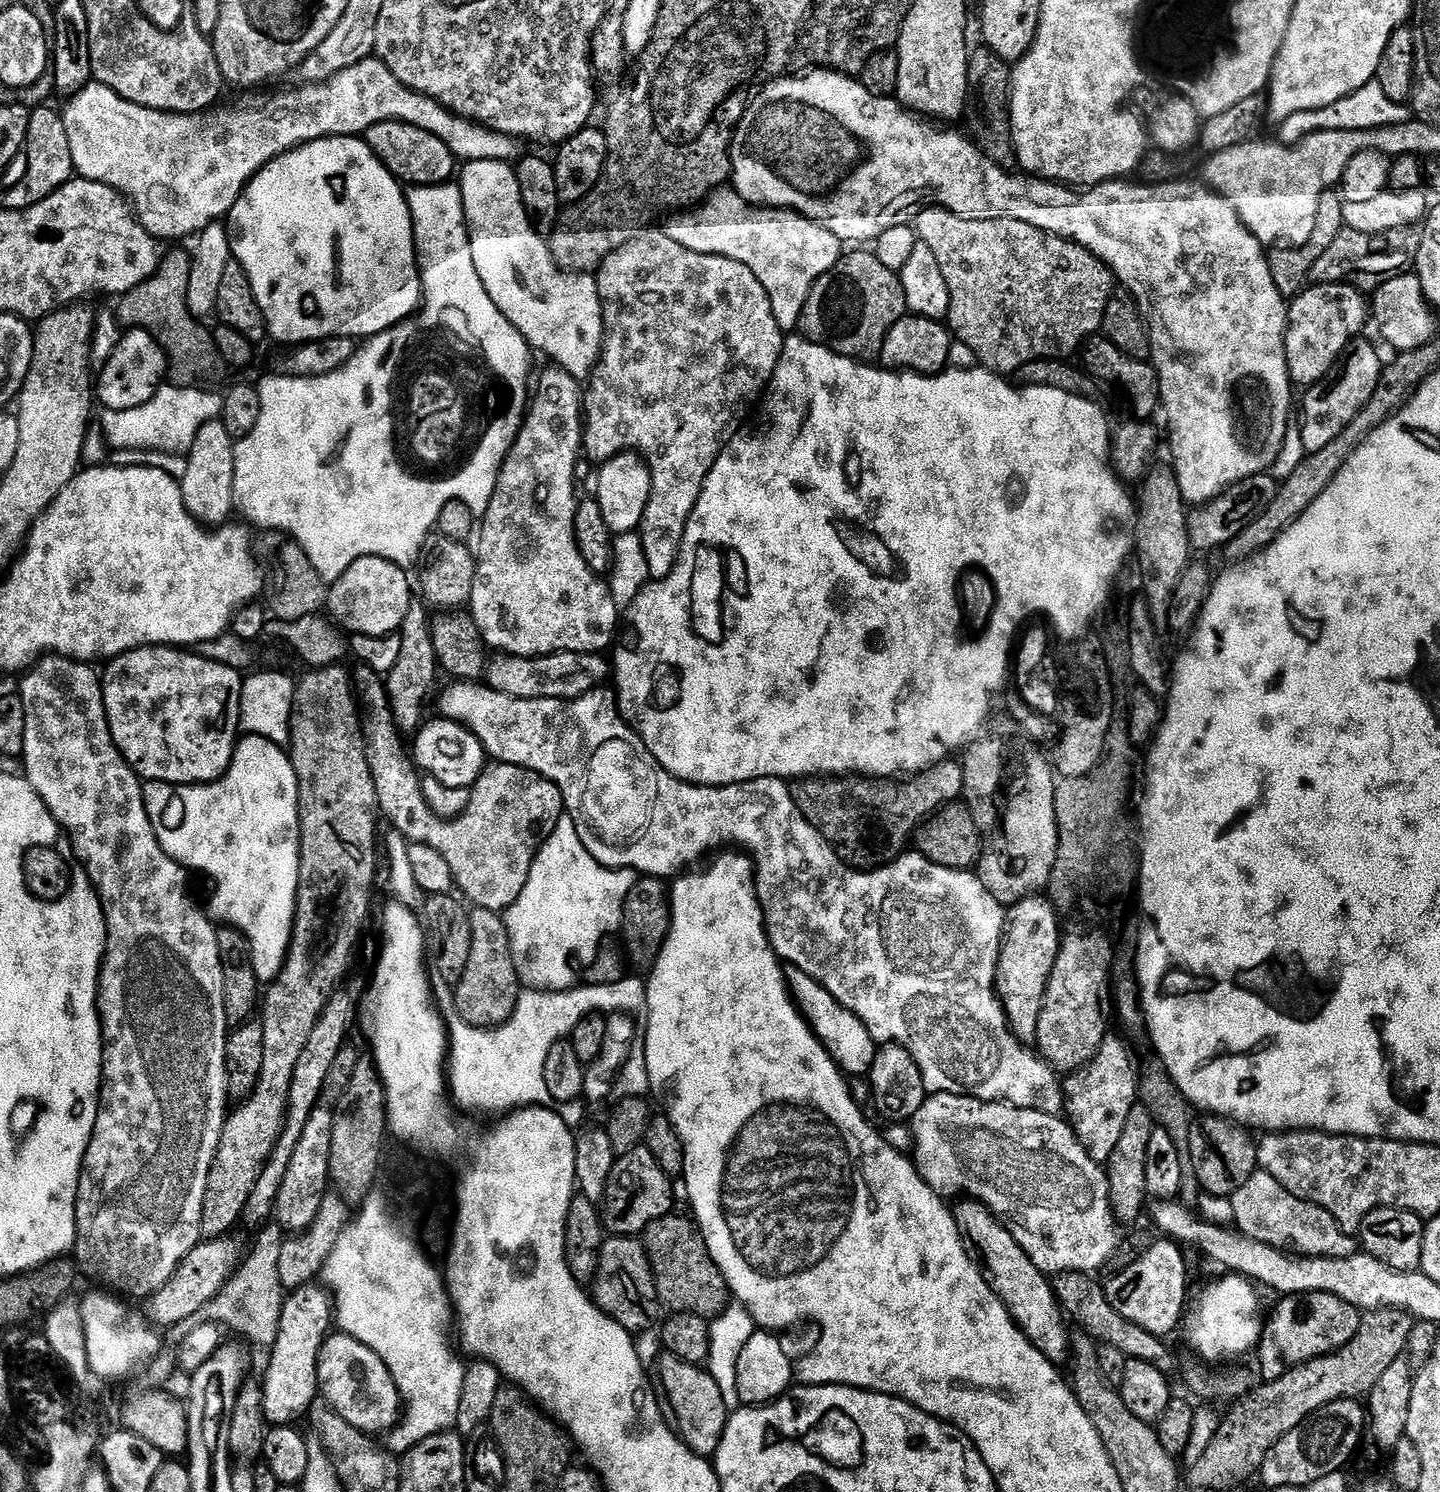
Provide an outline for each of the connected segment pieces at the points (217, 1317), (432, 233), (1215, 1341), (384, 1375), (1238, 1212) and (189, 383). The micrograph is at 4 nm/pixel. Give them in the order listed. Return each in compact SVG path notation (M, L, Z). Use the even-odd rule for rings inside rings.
M270 1222L266 1225L263 1225L257 1232L259 1232L248 1256L245 1258L244 1262L243 1260L239 1263L239 1266L233 1271L232 1275L228 1277L227 1283L224 1284L222 1290L218 1292L218 1294L210 1300L210 1302L206 1302L205 1305L201 1307L196 1313L190 1314L187 1318L182 1318L181 1322L174 1323L169 1325L163 1332L165 1332L164 1336L161 1335L161 1342L160 1347L157 1349L157 1352L153 1355L153 1358L151 1359L151 1362L149 1363L149 1370L148 1370L148 1380L150 1383L149 1385L152 1386L164 1386L172 1376L172 1374L178 1370L179 1365L179 1351L180 1346L182 1342L186 1340L187 1335L191 1333L191 1331L198 1330L201 1326L206 1326L210 1324L214 1324L217 1326L225 1326L226 1324L228 1327L237 1330L238 1333L242 1334L244 1337L248 1338L252 1343L258 1345L258 1346L264 1346L264 1348L271 1348L274 1342L277 1340L278 1336L278 1326L281 1322L281 1310L284 1308L284 1301L285 1301L285 1295L284 1295L284 1289L281 1286L281 1279L278 1276L278 1263L279 1263L279 1255L282 1254L282 1246L284 1245L284 1241L286 1239L285 1233L281 1226L276 1222Z
M459 183L425 184L407 189L408 209L412 215L412 229L416 235L416 259L420 270L422 288L433 288L438 304L452 304L464 308L472 332L480 336L484 352L488 352L488 308L480 308L486 286L474 270L474 254L470 250L468 220L464 216L464 203Z
M1228 1274L1225 1277L1225 1280L1220 1280L1205 1290L1204 1297L1200 1300L1200 1309L1196 1312L1195 1351L1205 1361L1236 1356L1239 1352L1250 1351L1251 1348L1253 1351L1260 1343L1260 1300L1256 1297L1257 1289L1253 1281L1239 1274Z
M332 1334L325 1340L316 1363L316 1383L319 1395L328 1407L360 1432L377 1434L380 1430L387 1431L401 1419L400 1392L390 1370L386 1370L386 1362L382 1362L370 1346L358 1342L353 1336Z
M1258 1170L1245 1184L1239 1185L1230 1197L1230 1203L1235 1227L1249 1240L1257 1240L1259 1244L1300 1258L1342 1260L1357 1255L1357 1241L1340 1227L1334 1227L1324 1208L1290 1194L1268 1172Z
M174 250L168 256L161 259L156 273L144 283L140 283L134 290L125 293L119 299L118 310L115 309L117 323L126 330L144 328L156 338L156 343L166 353L166 360L169 368L166 372L167 383L180 389L209 389L219 378L221 370L224 370L223 363L217 352L213 335L204 334L200 328L201 324L197 317L191 314L187 305L188 281L190 279L191 255L182 250Z

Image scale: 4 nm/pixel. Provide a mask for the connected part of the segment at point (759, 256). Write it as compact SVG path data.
M728 186L716 188L703 201L703 204L704 208L690 213L689 216L682 216L686 214L673 215L676 217L668 225L663 225L662 231L674 242L678 242L678 246L686 246L686 250L694 250L698 254L725 256L734 258L734 262L742 262L742 266L746 266L750 270L750 274L754 274L754 278L758 278L758 282L762 282L762 286L770 298L772 313L781 332L795 333L800 322L800 315L806 306L806 298L812 287L815 286L816 280L822 278L822 274L826 274L840 261L842 241L834 234L830 234L830 230L826 230L818 222L801 216L798 212L786 208L770 208L750 204Z

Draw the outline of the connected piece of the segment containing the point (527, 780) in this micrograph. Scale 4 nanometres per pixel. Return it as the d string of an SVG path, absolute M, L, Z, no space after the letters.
M356 666L356 669L351 669L350 681L354 689L354 700L358 705L358 723L364 741L364 753L368 756L370 774L374 778L379 815L383 819L385 816L390 822L388 824L399 831L408 842L438 850L438 854L446 858L446 866L450 866L455 887L461 888L473 900L471 903L475 907L503 913L518 900L519 894L527 884L536 853L550 838L554 826L558 826L558 818L565 815L564 799L558 786L528 768L517 764L492 762L471 785L472 802L464 807L459 816L455 818L435 816L424 797L421 773L413 763L409 749L407 747L404 749L405 737L400 727L396 725L382 676L365 666Z

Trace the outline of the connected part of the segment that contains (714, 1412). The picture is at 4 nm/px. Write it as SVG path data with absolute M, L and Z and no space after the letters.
M667 1354L661 1357L659 1387L662 1392L664 1387L664 1392L668 1395L668 1404L676 1415L675 1427L680 1439L696 1455L705 1458L715 1457L730 1415L730 1409L722 1398L722 1390L718 1390L718 1382L714 1382L712 1373L699 1364L682 1362Z

